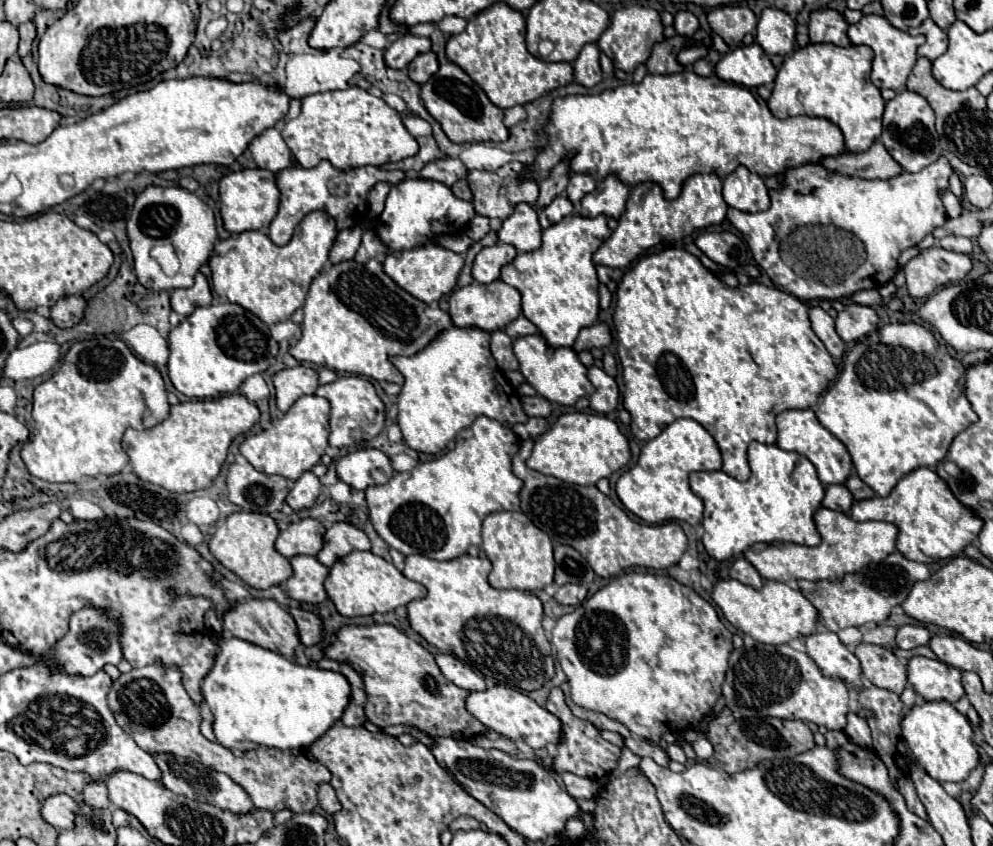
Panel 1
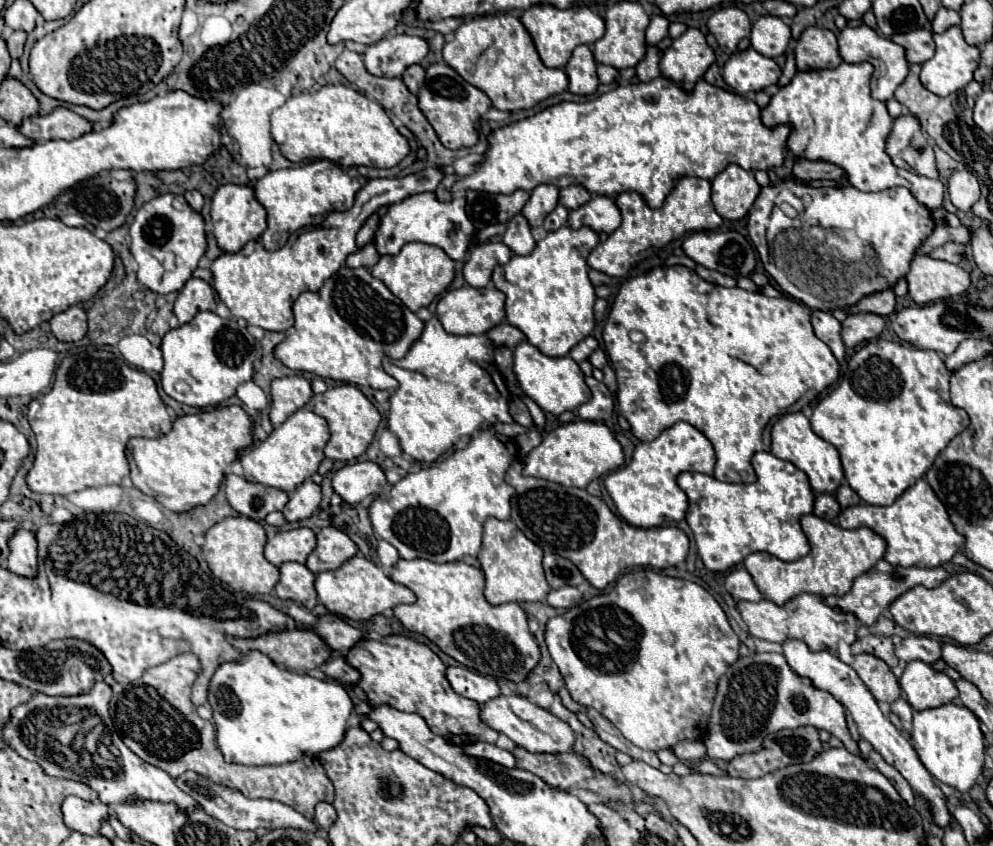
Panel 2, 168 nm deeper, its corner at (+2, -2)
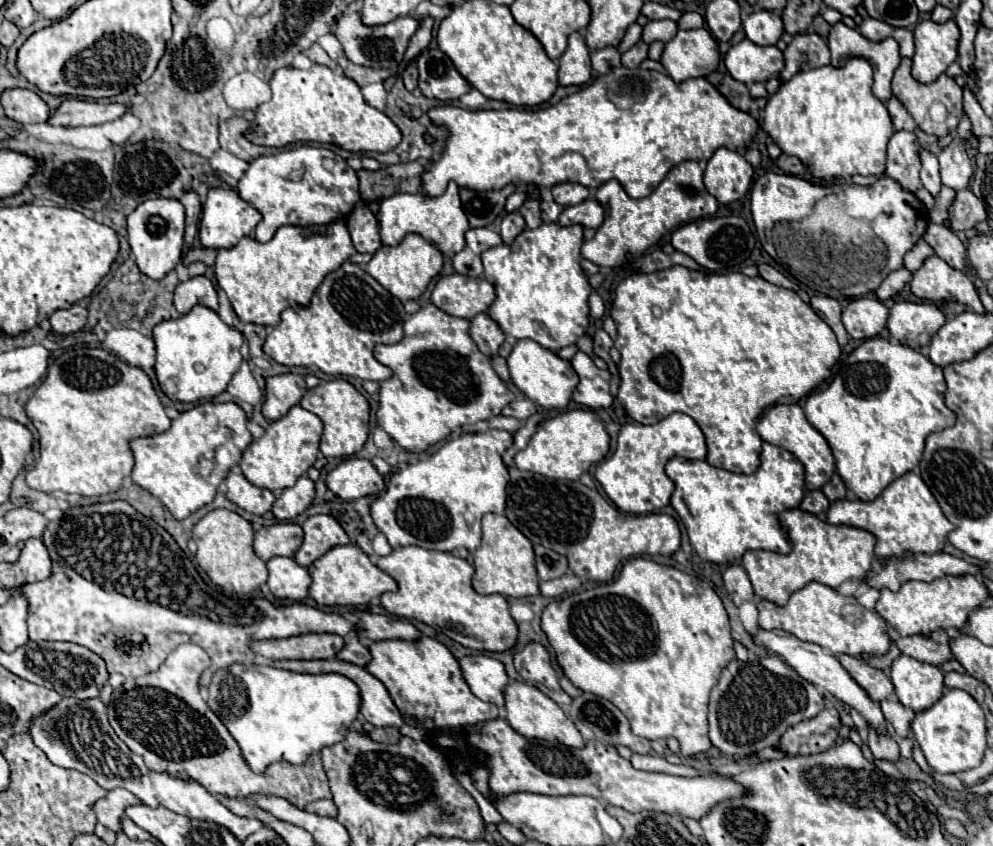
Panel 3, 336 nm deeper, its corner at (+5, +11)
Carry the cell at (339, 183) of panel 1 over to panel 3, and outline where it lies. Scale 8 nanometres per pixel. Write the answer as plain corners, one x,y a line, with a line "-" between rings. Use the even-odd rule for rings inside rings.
300,146
296,150
252,160
250,168
238,182
238,194
262,214
254,238
258,242
268,242
284,224
318,226
334,222
336,218
346,218
360,200
358,186
358,174
344,158
328,148

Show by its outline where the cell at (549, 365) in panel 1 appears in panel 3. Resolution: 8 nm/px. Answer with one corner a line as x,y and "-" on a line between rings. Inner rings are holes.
522,338
514,344
514,350
508,356
508,368
510,368
510,378
512,382
538,406
546,410
556,410
556,408
566,408
574,388
578,386
576,372
572,370
570,360
560,358
552,350
546,350
538,342
532,342
530,338

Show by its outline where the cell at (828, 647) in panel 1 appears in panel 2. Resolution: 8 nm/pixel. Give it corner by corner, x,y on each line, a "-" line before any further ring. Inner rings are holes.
795,639
785,641
785,643
783,643
783,655
785,655
789,667
791,667
799,677
811,679
813,687
831,693
831,695
851,713
853,721
855,721
857,727
859,727
861,737
863,737
865,741
869,741
869,743
873,745
873,749
909,781
909,785
913,787
913,791
917,791
917,793
931,805
935,823
937,823
939,827
945,827
945,825
949,823
949,819
951,819
951,813
947,811
947,801
945,801
943,793
933,785
931,773
923,767
923,763
919,761
919,757
917,757
915,749
911,747
911,743
909,743
909,741
899,733
899,729
881,713
877,701
873,699
873,695
869,693
869,689
863,685
863,681
859,679
859,675
857,675
849,665
841,663
839,657
833,655
833,653
829,653
829,651
811,653
803,641
795,641

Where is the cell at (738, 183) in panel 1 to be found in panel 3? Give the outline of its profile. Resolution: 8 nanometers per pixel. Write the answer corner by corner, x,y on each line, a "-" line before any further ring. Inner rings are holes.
718,148
708,160
704,184
720,204
730,204
740,200
750,190
752,174
754,170
742,154
728,148

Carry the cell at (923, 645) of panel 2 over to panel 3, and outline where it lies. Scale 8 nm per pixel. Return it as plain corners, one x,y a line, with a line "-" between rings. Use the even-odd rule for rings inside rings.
934,630
932,634
914,634
914,636
902,636
896,640
896,646
902,654
918,658
922,662
940,666
942,662
952,658
948,636
944,630

